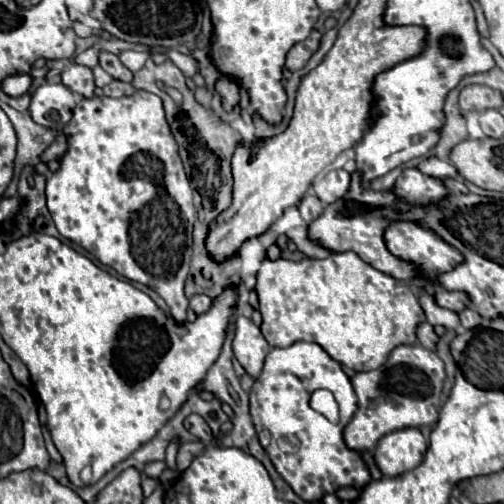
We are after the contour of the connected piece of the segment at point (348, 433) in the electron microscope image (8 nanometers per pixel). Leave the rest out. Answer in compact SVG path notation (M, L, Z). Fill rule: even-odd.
M399 346L391 352L391 356L387 358L387 362L377 368L377 370L369 370L369 372L357 372L351 382L353 382L353 388L355 388L355 394L359 398L359 408L355 412L355 416L351 418L351 422L347 424L345 428L345 444L351 448L351 450L357 450L357 452L363 452L363 450L373 450L377 440L381 436L385 436L387 432L393 432L393 430L401 430L401 428L419 428L423 424L429 424L433 426L439 418L439 408L441 408L441 386L443 386L443 380L445 380L445 366L443 366L443 360L423 348L423 346Z

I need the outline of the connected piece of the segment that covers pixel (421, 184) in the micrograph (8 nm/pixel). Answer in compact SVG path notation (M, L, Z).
M405 168L395 180L391 192L409 206L439 204L449 194L443 180L427 176L419 168Z

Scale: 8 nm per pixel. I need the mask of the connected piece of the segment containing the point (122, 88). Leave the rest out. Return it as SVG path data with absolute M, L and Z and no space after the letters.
M113 80L111 84L107 84L107 88L103 88L103 94L105 96L111 96L111 98L119 98L119 96L131 96L135 92L135 88L127 82L121 82L121 80Z

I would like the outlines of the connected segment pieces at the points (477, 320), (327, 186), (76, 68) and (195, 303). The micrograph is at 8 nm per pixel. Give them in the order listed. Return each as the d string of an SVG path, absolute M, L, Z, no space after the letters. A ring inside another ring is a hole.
M465 308L459 316L461 316L461 324L463 324L465 328L477 328L477 326L483 322L483 318L481 318L473 308Z
M343 168L329 170L323 178L313 182L313 190L323 204L331 204L349 192L349 182L351 182L351 176L347 170Z
M69 64L69 66L61 72L61 82L63 82L71 92L81 94L83 98L91 98L93 92L95 92L91 68L81 66L81 64Z
M193 296L189 300L189 308L199 316L199 314L205 314L209 308L211 308L211 298L209 296Z

